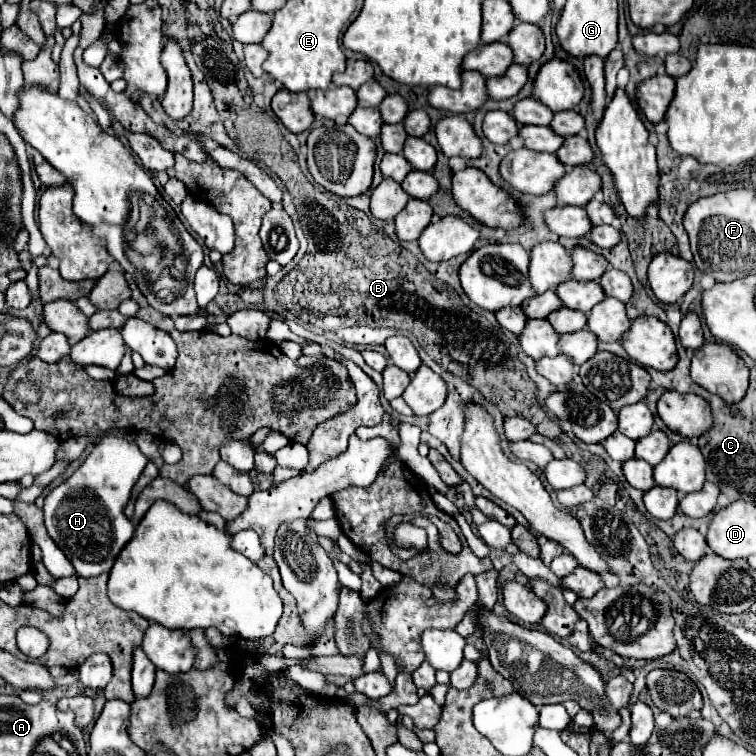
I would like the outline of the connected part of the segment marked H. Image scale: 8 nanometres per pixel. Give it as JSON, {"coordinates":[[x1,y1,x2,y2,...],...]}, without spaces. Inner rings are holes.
{"coordinates":[[102,436,78,470,46,496,46,530,66,558,70,558,78,576,90,578,108,572,122,548,130,542,134,526,124,516,124,506,146,462,148,458,138,450,136,442,120,436]]}

